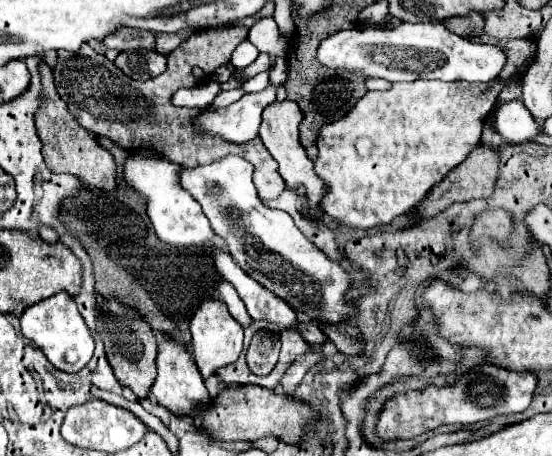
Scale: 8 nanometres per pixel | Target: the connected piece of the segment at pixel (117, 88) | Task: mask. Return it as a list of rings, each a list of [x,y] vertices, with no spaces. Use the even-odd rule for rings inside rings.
[[[235,25],[231,29],[219,29],[219,31],[215,29],[207,33],[193,33],[189,39],[183,41],[183,45],[179,45],[167,55],[167,71],[147,81],[131,81],[121,69],[115,67],[115,63],[95,53],[93,47],[85,43],[79,53],[59,51],[59,59],[53,69],[55,85],[61,99],[67,103],[71,115],[77,117],[77,121],[89,133],[105,135],[127,151],[139,151],[145,147],[153,149],[165,155],[169,161],[183,167],[209,165],[215,159],[221,159],[227,155],[241,155],[255,167],[253,183],[257,187],[261,201],[277,199],[285,189],[285,181],[279,177],[275,159],[267,153],[259,137],[255,137],[249,143],[237,145],[209,133],[199,133],[193,125],[193,119],[199,115],[201,109],[173,107],[171,103],[171,97],[177,89],[197,87],[207,77],[211,77],[217,67],[229,63],[233,49],[247,39],[247,33],[249,29],[245,25]],[[197,65],[205,73],[203,79],[197,79],[191,73],[191,69]]]

